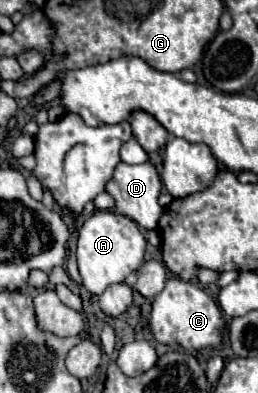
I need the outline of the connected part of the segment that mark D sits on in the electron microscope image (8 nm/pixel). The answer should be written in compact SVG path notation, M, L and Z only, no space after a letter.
M120 161L114 169L112 179L106 183L106 191L114 197L116 201L116 209L130 217L132 221L136 221L140 227L144 229L158 229L158 219L162 215L162 207L158 205L158 195L160 195L162 183L160 183L160 175L156 171L156 167L146 161L140 165L128 165L124 161Z

